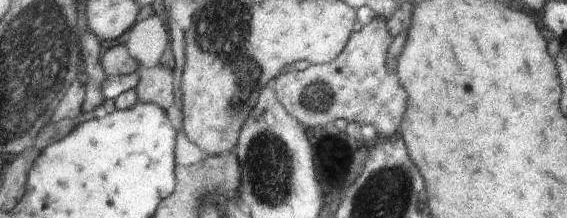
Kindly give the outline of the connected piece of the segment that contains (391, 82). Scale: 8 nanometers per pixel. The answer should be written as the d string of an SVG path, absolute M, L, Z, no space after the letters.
M378 18L368 25L359 25L342 53L330 63L311 64L303 71L290 69L280 73L272 82L276 99L306 130L344 119L360 126L372 125L378 138L388 139L399 134L400 121L406 111L406 94L396 72L386 65L386 51L392 41L386 23Z

